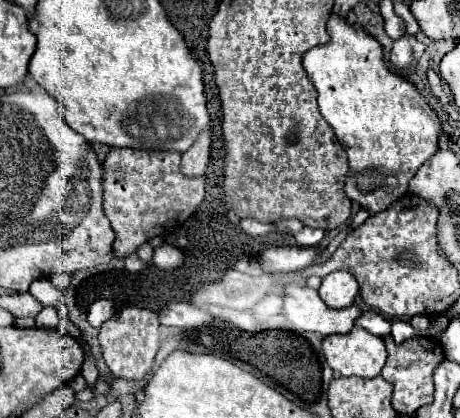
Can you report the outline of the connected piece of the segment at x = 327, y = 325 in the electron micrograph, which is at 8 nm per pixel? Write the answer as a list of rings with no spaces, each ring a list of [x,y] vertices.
[[[286,283],[282,313],[294,327],[302,331],[334,335],[350,331],[362,311],[356,305],[350,305],[340,311],[330,309],[324,301],[320,301],[316,289],[298,283]]]

